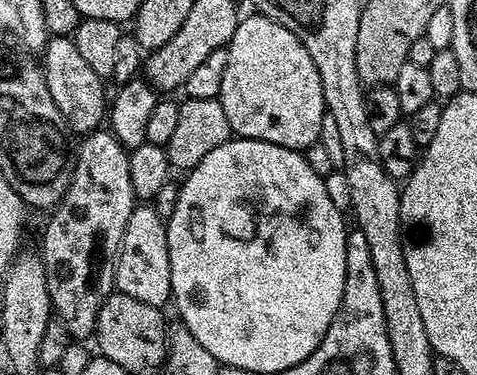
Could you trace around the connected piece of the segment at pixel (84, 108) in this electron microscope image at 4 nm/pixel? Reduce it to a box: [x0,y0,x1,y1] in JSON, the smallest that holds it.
[42,36,108,131]

